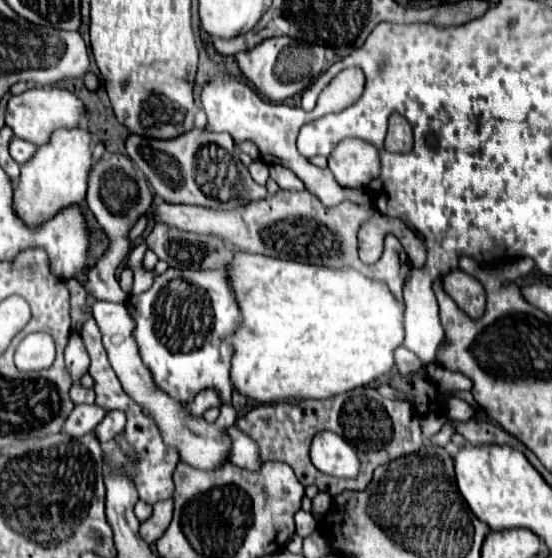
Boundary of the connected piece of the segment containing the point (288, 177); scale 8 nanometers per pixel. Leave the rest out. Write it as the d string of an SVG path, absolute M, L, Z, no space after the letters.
M272 166L270 168L270 178L276 180L278 186L284 188L284 190L304 190L304 184L300 182L300 178L284 166Z

